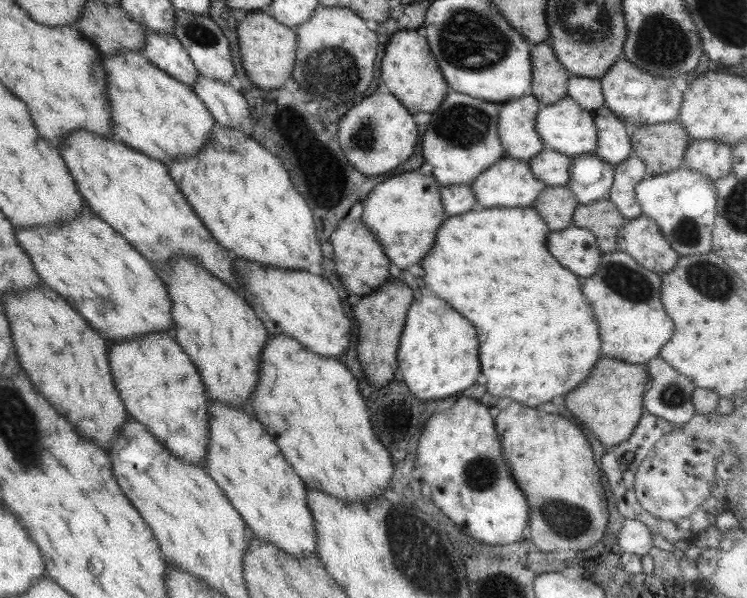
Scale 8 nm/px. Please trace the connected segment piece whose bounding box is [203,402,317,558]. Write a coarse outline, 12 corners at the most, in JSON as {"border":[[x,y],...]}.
{"border":[[209,402],[207,474],[259,541],[315,556],[303,482],[255,418]]}

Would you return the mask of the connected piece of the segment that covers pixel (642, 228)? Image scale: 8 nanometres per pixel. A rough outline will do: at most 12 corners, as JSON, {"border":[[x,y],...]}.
{"border":[[628,219],[617,248],[651,272],[679,256],[653,219]]}

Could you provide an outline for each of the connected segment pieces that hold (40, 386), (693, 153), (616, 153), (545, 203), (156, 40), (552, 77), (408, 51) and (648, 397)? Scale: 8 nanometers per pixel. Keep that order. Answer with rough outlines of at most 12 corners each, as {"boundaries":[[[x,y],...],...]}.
{"boundaries":[[[47,288],[3,294],[19,364],[107,450],[129,416],[105,340]],[[695,140],[683,166],[714,181],[731,170],[729,146]],[[603,106],[593,111],[594,154],[616,165],[632,154],[629,131]],[[546,187],[531,202],[549,232],[572,225],[578,205],[564,187]],[[143,32],[142,54],[193,87],[198,72],[172,34]],[[547,42],[530,50],[530,94],[542,106],[566,96],[571,77]],[[414,29],[395,32],[381,80],[410,114],[449,88]],[[658,356],[644,366],[643,410],[675,427],[695,414],[695,386]]]}

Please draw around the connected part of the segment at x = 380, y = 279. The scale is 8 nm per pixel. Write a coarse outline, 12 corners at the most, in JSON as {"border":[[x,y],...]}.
{"border":[[363,221],[331,234],[348,294],[369,295],[393,274]]}

